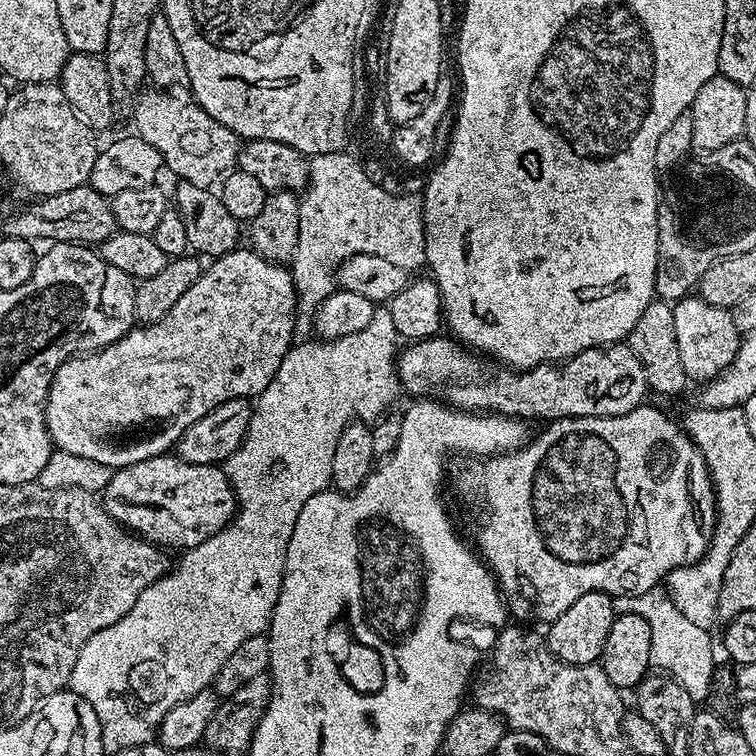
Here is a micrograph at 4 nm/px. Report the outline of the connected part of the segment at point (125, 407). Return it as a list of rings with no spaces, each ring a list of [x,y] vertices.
[[[244,246],[237,247],[234,252],[228,252],[222,257],[213,259],[209,264],[212,265],[209,268],[207,265],[201,271],[200,277],[186,290],[186,294],[182,294],[182,298],[178,298],[178,302],[174,302],[174,306],[170,306],[170,310],[160,320],[145,323],[143,326],[129,327],[127,331],[113,339],[117,339],[113,344],[108,344],[105,348],[98,349],[97,352],[88,352],[85,356],[69,355],[55,365],[55,368],[57,367],[56,373],[54,371],[51,373],[48,381],[48,395],[42,404],[42,417],[44,425],[48,428],[48,436],[59,451],[78,454],[84,458],[94,458],[96,462],[102,462],[102,466],[110,466],[114,470],[125,468],[155,456],[163,456],[169,450],[175,449],[183,432],[204,415],[210,414],[219,404],[230,399],[256,398],[266,390],[266,386],[274,378],[282,358],[294,344],[296,287],[292,281],[292,273],[287,267],[273,264],[270,260],[264,260],[255,250],[248,249],[247,252]]]

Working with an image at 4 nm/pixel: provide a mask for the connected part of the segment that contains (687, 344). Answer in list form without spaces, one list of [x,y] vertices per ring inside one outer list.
[[[689,294],[675,301],[672,313],[674,334],[678,334],[678,355],[682,357],[682,370],[686,370],[689,381],[709,382],[723,375],[734,362],[742,339],[729,309],[710,306],[699,295]]]

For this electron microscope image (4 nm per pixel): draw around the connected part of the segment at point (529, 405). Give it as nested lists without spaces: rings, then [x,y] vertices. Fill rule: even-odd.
[[[437,334],[429,340],[417,340],[409,343],[405,352],[403,349],[399,353],[395,361],[396,374],[403,391],[405,388],[412,398],[435,398],[469,414],[499,414],[509,418],[537,416],[544,420],[540,422],[551,422],[567,416],[621,416],[641,407],[645,403],[644,395],[649,395],[650,392],[642,362],[638,362],[634,350],[630,350],[624,342],[582,350],[563,362],[545,362],[533,364],[523,370],[513,370],[511,367],[501,366],[495,359],[481,358],[460,340],[445,336]]]

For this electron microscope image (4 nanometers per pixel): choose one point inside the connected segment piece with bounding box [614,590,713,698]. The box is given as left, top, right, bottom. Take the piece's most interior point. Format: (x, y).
(678, 647)

